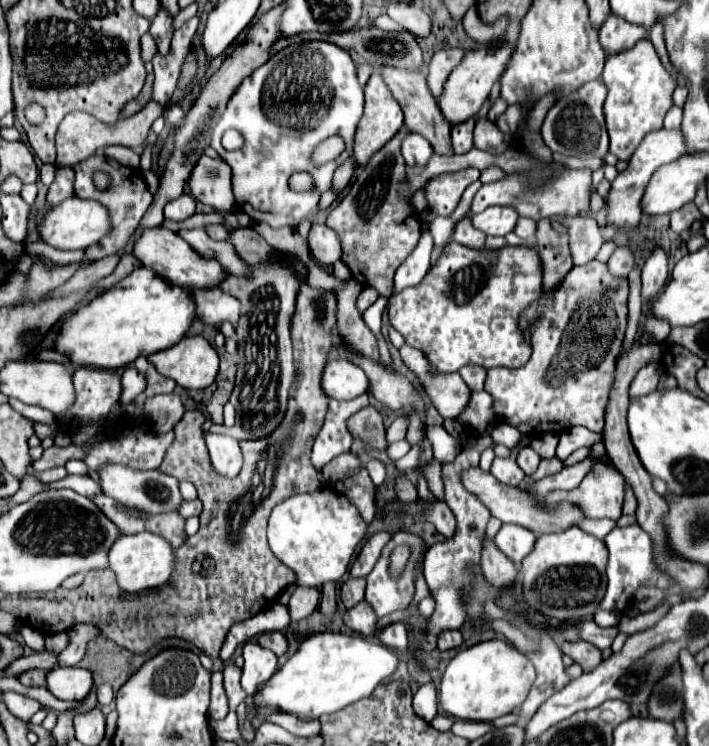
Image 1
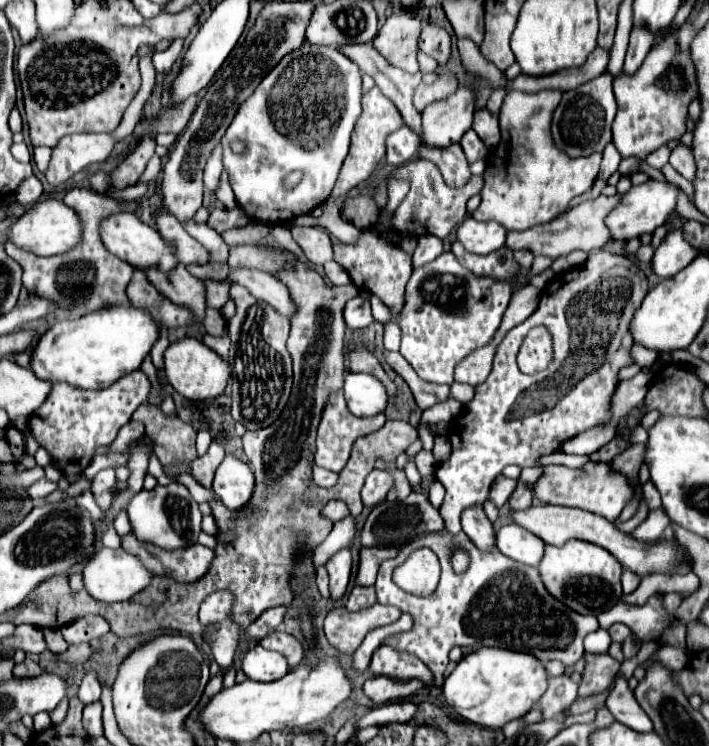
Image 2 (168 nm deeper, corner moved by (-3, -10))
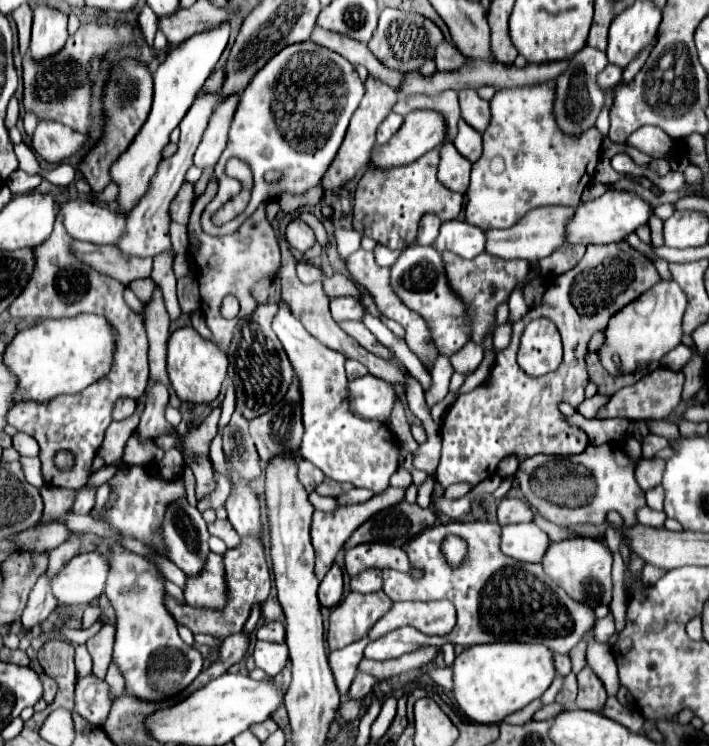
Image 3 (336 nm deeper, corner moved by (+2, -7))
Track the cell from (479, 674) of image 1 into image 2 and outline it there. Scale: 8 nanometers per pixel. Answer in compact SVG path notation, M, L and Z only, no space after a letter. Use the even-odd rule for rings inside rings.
M481 647L457 663L453 673L445 679L443 697L461 719L481 727L501 729L505 723L521 719L541 699L545 689L545 667L533 655L499 647Z

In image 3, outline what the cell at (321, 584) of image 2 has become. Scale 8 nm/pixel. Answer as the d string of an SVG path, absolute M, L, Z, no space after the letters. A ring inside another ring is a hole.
M386 488L382 494L376 494L372 496L370 500L362 502L362 504L350 504L350 506L340 506L332 512L322 512L322 510L316 510L314 516L312 516L312 530L310 530L310 536L312 536L312 546L316 550L316 576L322 580L326 576L326 572L330 570L330 566L334 564L334 556L338 554L338 550L342 548L342 544L350 538L350 534L360 526L364 524L370 516L374 516L376 512L384 510L384 508L390 508L390 506L396 506L400 502L404 502L404 496L406 496L406 488Z

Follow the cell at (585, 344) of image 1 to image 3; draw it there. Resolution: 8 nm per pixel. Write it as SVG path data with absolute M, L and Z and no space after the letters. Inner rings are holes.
M626 240L604 246L588 246L584 258L572 270L556 276L548 284L544 302L538 308L530 308L530 312L514 324L510 346L496 354L492 380L474 388L468 394L460 394L450 412L446 414L446 420L440 428L440 486L448 488L456 482L478 484L496 470L498 462L504 456L512 454L518 456L518 460L534 454L580 454L588 446L588 436L562 420L558 404L568 402L576 408L584 400L584 388L588 384L584 356L588 352L586 346L590 336L598 330L604 332L610 316L614 316L620 308L636 300L660 280L662 278L656 272L654 264L644 254L634 250ZM536 318L552 320L564 344L564 360L558 370L538 378L524 374L516 362L516 352L524 326Z

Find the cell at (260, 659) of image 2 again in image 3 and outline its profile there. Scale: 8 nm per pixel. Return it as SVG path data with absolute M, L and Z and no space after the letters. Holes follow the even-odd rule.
M256 642L254 646L254 662L262 668L268 676L276 676L288 662L288 646L286 644L272 644L272 642Z

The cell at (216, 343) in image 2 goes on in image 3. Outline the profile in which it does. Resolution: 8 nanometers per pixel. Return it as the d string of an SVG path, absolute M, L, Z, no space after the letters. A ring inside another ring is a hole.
M200 310L192 312L192 314L190 314L190 320L192 320L192 326L194 326L194 328L204 336L204 338L212 338L212 332L208 330L206 320L204 320L204 314L202 314Z

